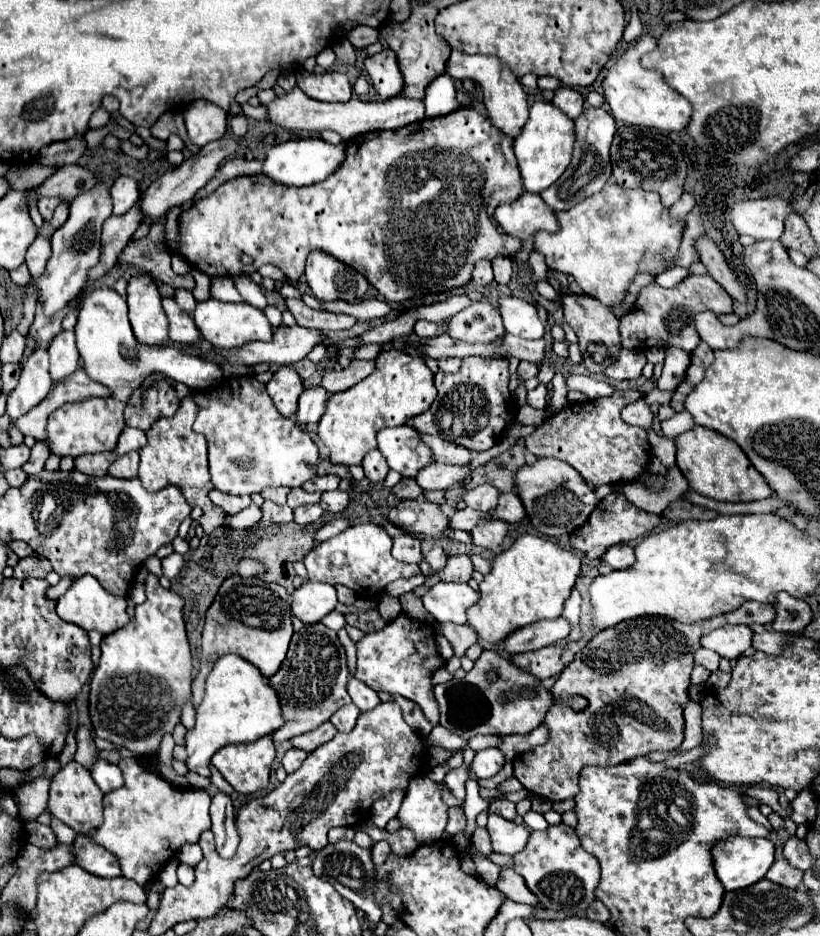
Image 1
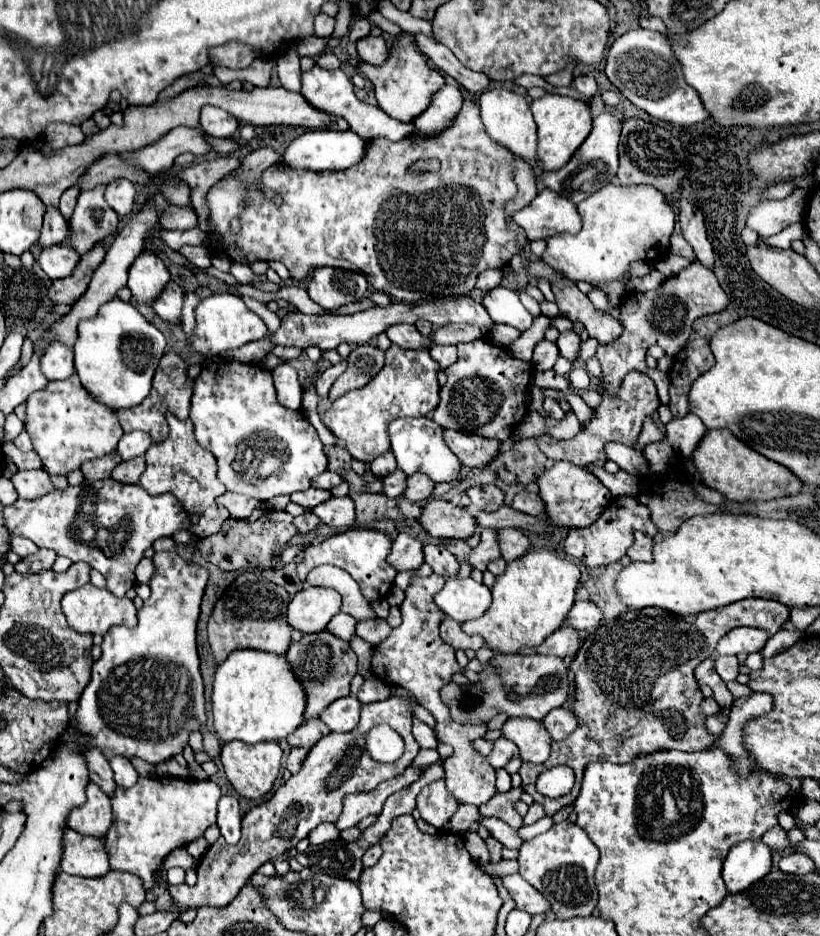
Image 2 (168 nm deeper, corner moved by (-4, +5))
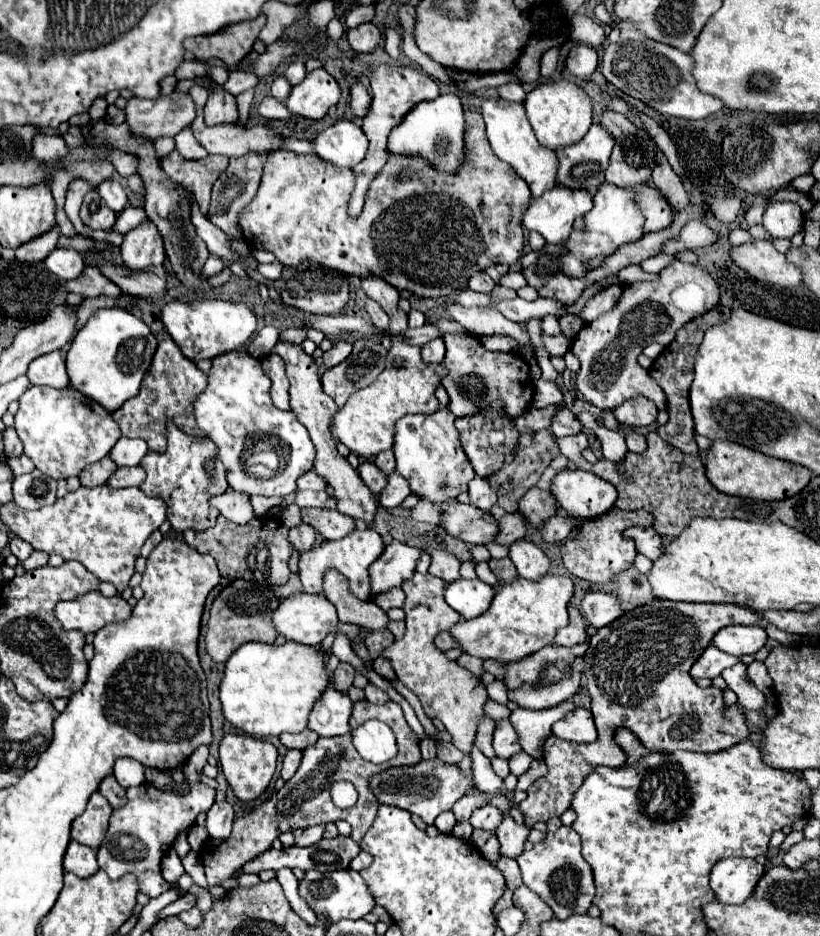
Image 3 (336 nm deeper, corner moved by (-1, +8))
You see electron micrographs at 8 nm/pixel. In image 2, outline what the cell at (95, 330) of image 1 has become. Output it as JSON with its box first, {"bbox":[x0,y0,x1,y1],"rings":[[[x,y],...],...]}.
{"bbox":[75,296,165,408],"rings":[[[117,296],[109,302],[105,302],[95,318],[83,320],[77,328],[79,336],[75,342],[75,370],[81,378],[81,384],[87,388],[87,392],[95,394],[95,400],[105,402],[109,408],[131,408],[141,404],[151,390],[151,378],[155,374],[155,368],[165,354],[165,336],[143,318],[143,314],[129,302],[119,300]]]}

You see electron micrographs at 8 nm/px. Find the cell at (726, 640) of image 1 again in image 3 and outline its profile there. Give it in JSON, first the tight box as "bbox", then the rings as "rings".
{"bbox":[714,625,768,657],"rings":[[[728,625],[714,635],[714,645],[734,657],[754,655],[766,643],[768,635],[760,625]]]}

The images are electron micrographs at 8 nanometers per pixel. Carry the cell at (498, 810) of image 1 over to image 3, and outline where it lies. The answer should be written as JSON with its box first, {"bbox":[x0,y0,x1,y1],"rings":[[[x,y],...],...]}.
{"bbox":[496,815,530,859],"rings":[[[504,815],[502,825],[496,829],[496,837],[500,841],[500,855],[508,859],[516,859],[524,851],[528,833],[530,829],[526,825],[518,825],[508,815]]]}

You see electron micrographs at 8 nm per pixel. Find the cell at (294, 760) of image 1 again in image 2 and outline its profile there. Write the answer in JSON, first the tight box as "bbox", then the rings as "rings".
{"bbox":[287,748,309,774],"rings":[[[291,748],[291,754],[289,754],[289,758],[287,758],[287,770],[293,772],[293,774],[299,772],[299,768],[301,768],[307,752],[309,752],[307,748]]]}

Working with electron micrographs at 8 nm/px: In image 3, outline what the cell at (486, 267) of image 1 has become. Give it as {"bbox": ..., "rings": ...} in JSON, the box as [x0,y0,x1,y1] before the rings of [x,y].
{"bbox":[468,271,496,293],"rings":[[[484,271],[472,275],[470,281],[468,281],[468,287],[470,287],[472,291],[478,291],[478,293],[490,293],[490,291],[494,289],[494,285],[496,285],[496,283],[494,283]]]}

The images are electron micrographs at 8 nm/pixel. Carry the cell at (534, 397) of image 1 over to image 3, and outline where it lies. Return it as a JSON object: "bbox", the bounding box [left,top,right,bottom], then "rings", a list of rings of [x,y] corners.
{"bbox":[552,407,582,437],"rings":[[[566,407],[554,417],[552,421],[552,433],[556,437],[566,437],[566,435],[578,435],[582,433],[582,423],[576,419],[576,415],[572,411],[568,411]]]}

